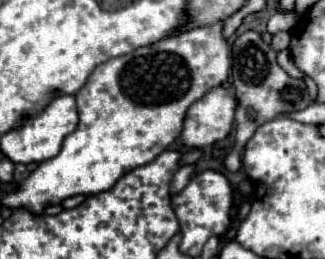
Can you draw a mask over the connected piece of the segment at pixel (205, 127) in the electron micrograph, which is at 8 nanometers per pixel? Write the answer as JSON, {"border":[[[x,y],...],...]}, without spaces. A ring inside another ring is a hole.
{"border":[[[224,87],[208,91],[186,113],[182,143],[186,147],[208,147],[228,137],[234,125],[234,93]]]}

